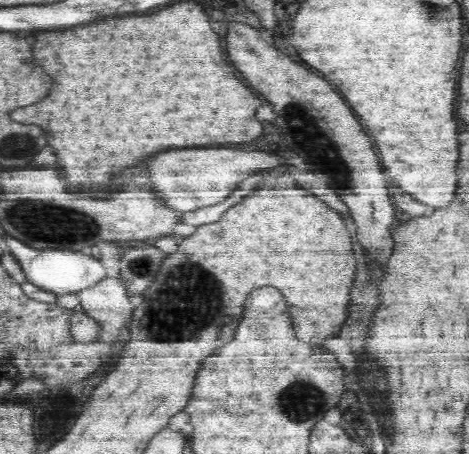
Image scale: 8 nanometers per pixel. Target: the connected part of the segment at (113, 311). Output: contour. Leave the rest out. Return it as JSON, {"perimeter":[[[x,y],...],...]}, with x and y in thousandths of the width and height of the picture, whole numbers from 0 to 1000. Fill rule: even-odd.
{"perimeter":[[[217,612],[203,630],[162,645],[166,676],[209,714],[203,753],[239,760],[267,744],[258,727],[269,727],[284,687],[271,645],[260,621],[241,612]]]}

